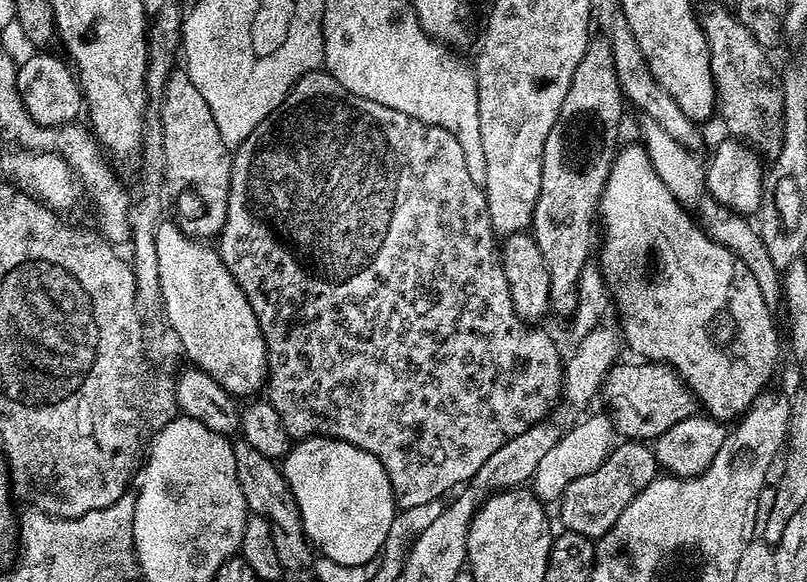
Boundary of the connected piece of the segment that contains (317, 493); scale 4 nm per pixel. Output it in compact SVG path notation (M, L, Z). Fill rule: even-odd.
M310 436L300 438L289 447L287 455L282 460L282 471L285 480L288 481L290 490L296 499L296 505L300 511L301 526L304 527L304 533L307 536L307 542L319 555L326 558L332 558L334 562L340 562L344 566L358 566L359 564L371 565L375 556L381 555L381 548L386 540L386 534L389 533L391 520L396 516L398 511L398 501L392 495L392 487L390 486L390 478L386 474L386 470L382 466L382 462L378 462L378 458L374 458L374 454L370 454L366 450L362 450L358 446L354 446L345 440L334 440L331 436Z

